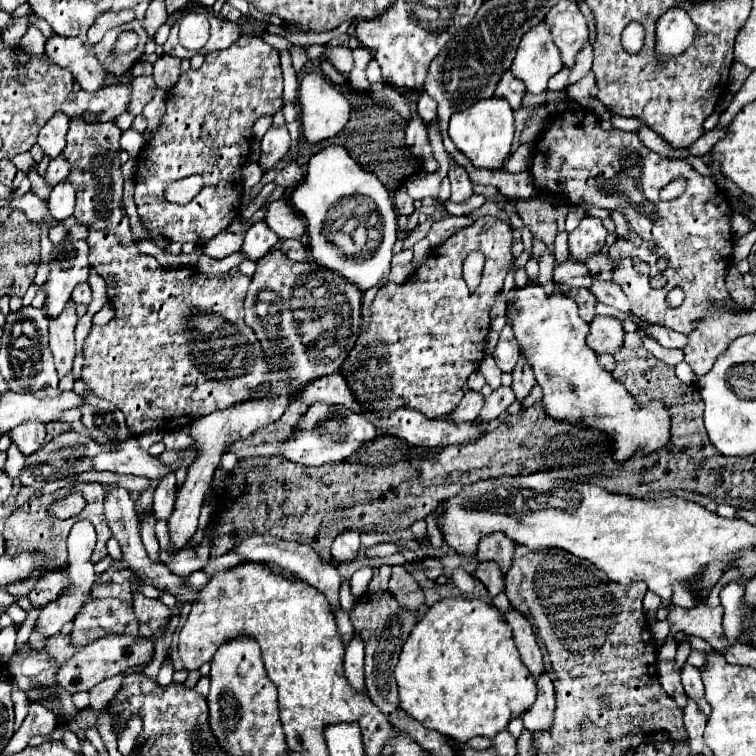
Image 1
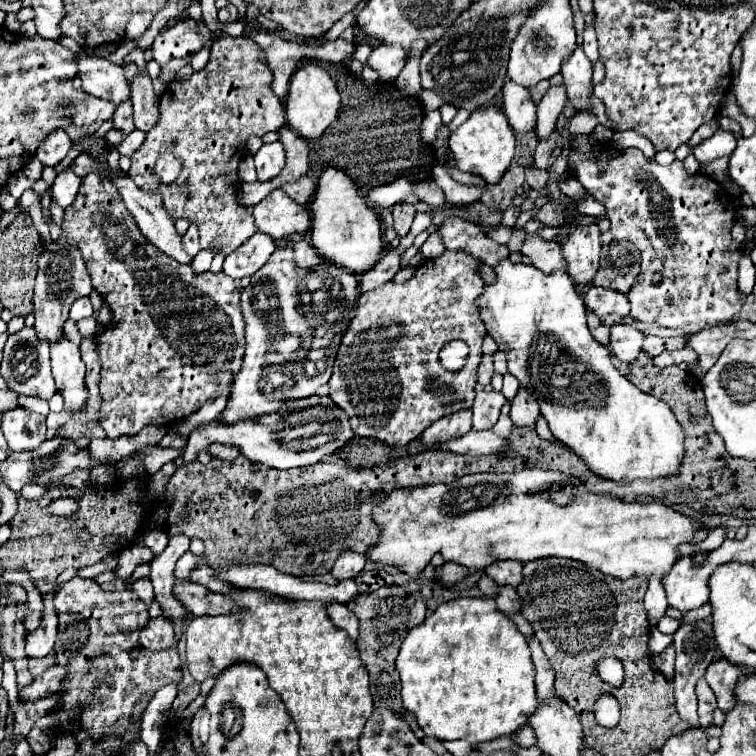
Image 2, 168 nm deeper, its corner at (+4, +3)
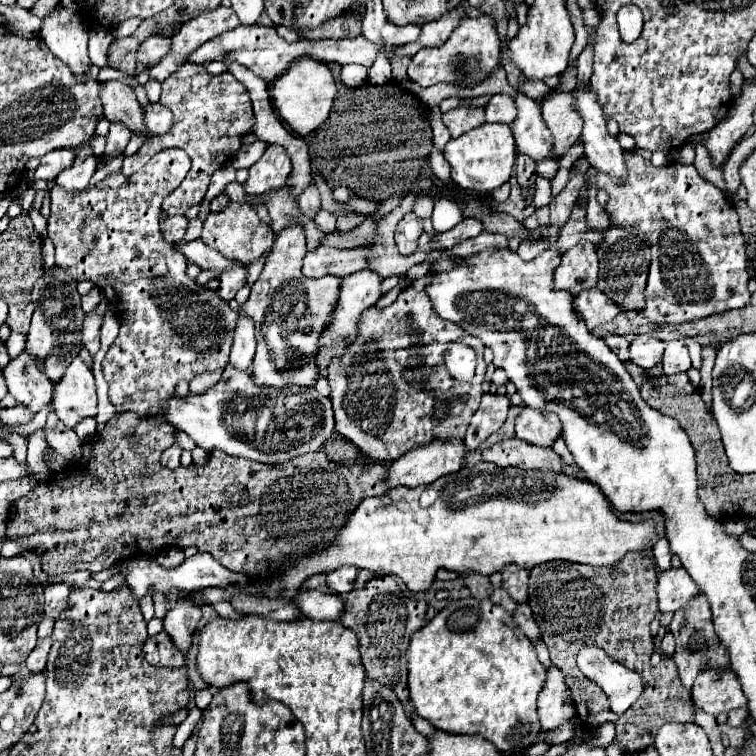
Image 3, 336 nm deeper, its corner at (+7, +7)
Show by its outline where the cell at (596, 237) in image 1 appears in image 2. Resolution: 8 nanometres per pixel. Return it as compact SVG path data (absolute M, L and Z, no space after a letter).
M575 227L569 235L567 243L563 243L561 251L565 255L565 271L575 281L575 285L591 285L593 275L599 269L599 253L601 253L601 241L599 241L599 227Z

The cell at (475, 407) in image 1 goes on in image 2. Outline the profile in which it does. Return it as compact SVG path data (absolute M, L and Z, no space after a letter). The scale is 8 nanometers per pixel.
M463 409L453 415L447 415L439 421L435 421L431 427L425 429L421 435L421 443L425 449L439 449L437 443L445 443L445 439L465 435L465 431L471 429L471 411Z

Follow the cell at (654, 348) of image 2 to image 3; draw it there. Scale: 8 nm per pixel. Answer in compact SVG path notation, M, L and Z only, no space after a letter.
M678 339L678 341L668 341L666 343L662 365L664 365L666 375L674 375L674 373L690 369L690 355L688 355L688 349L686 349L684 341Z

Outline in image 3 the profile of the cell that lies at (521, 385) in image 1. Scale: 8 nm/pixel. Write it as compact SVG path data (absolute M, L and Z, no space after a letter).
M522 407L520 415L516 417L516 437L526 439L528 443L550 447L552 441L558 437L560 423L558 415L550 411Z

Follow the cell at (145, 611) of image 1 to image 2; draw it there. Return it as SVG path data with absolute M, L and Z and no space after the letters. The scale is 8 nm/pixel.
M165 617L151 619L149 625L141 629L139 641L141 641L141 645L145 649L153 649L153 651L175 649L177 647L175 633L173 633L173 623L169 619L165 619Z

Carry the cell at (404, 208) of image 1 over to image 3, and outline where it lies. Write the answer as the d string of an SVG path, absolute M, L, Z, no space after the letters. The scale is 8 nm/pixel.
M412 211L406 213L398 227L396 227L396 245L398 245L398 251L402 255L408 255L408 253L414 253L416 251L416 241L418 237L422 235L422 219L418 219Z

